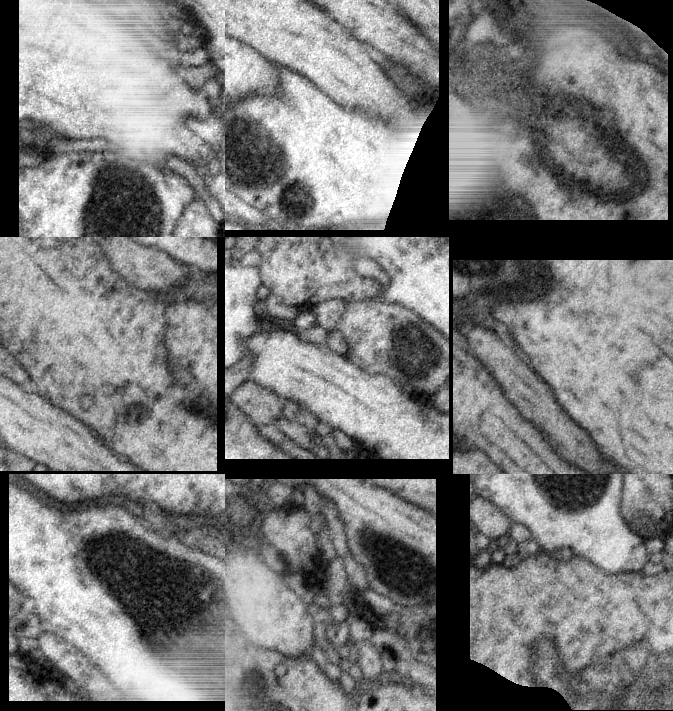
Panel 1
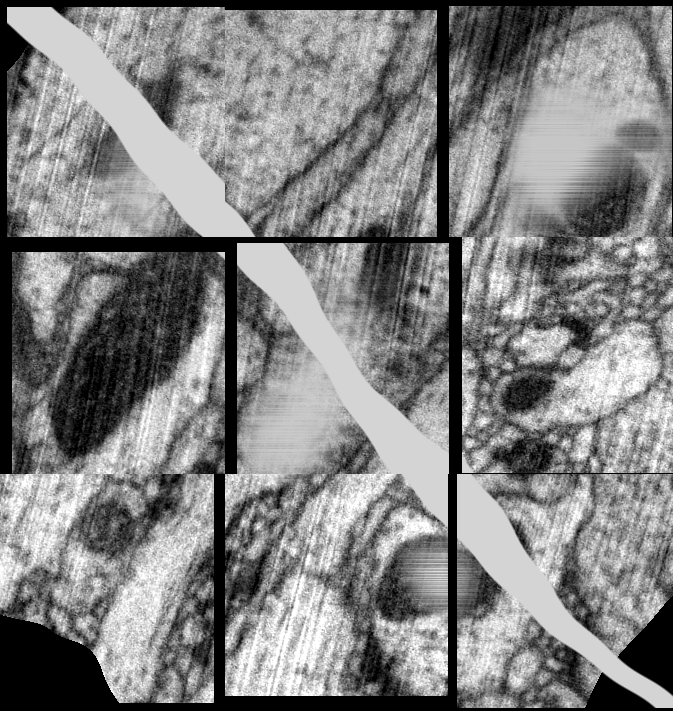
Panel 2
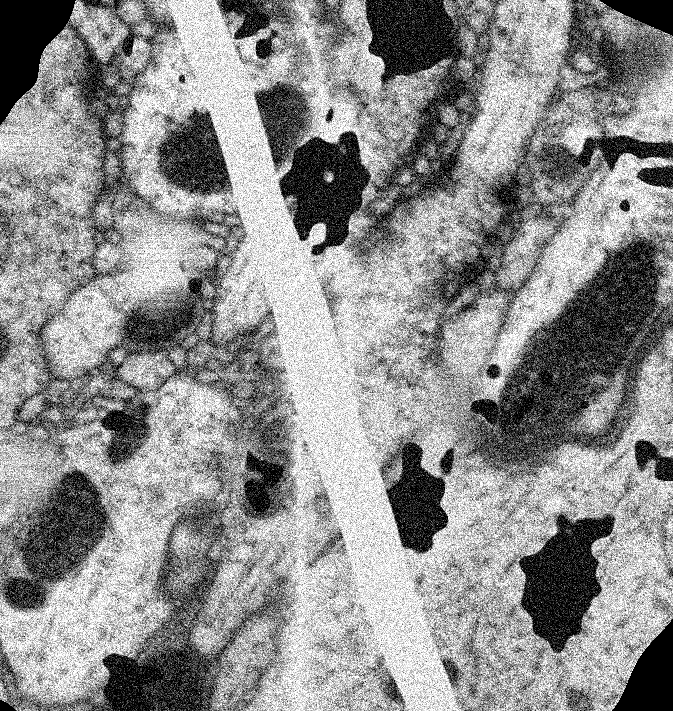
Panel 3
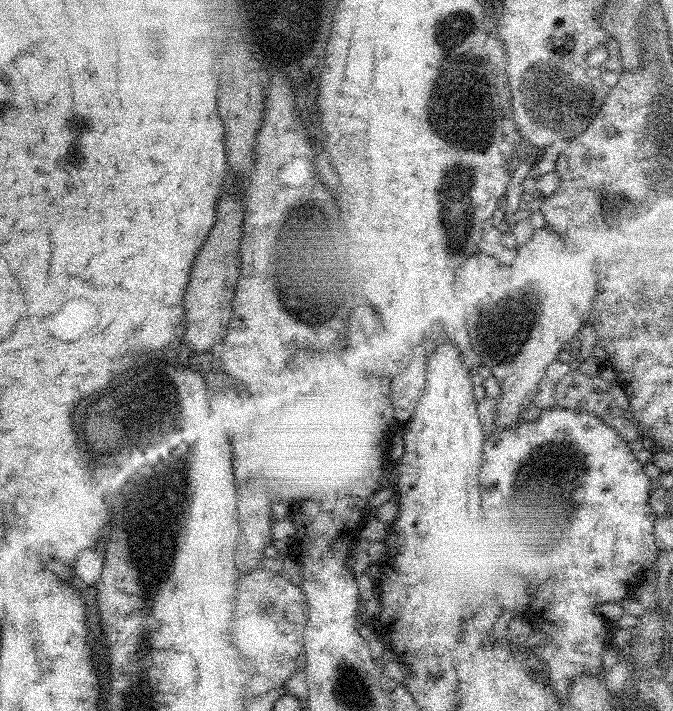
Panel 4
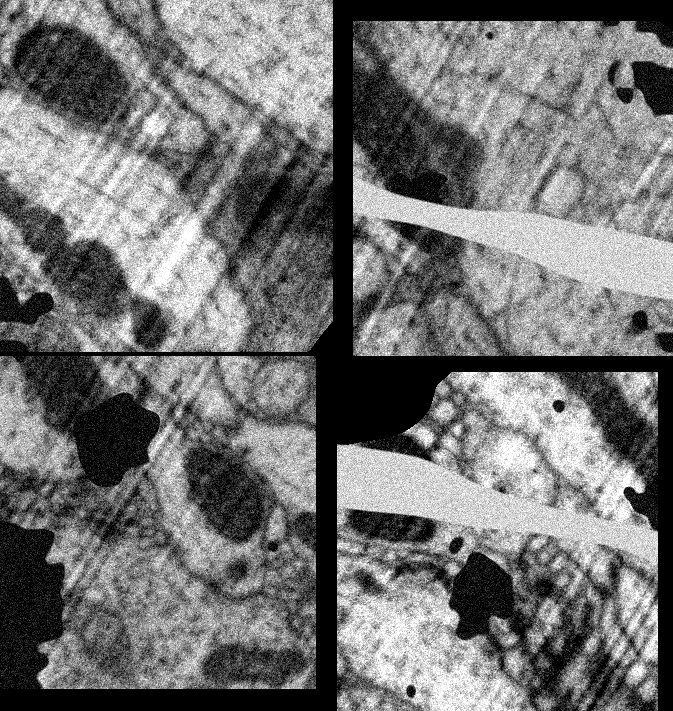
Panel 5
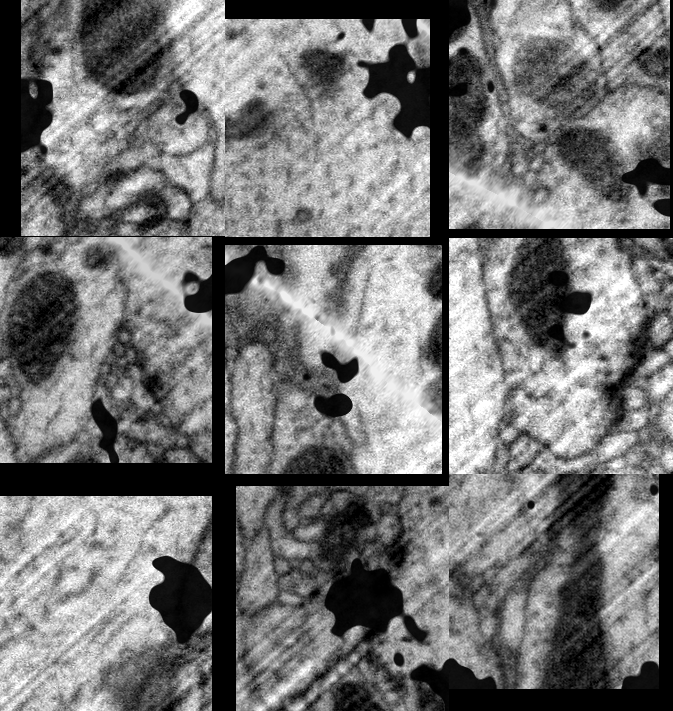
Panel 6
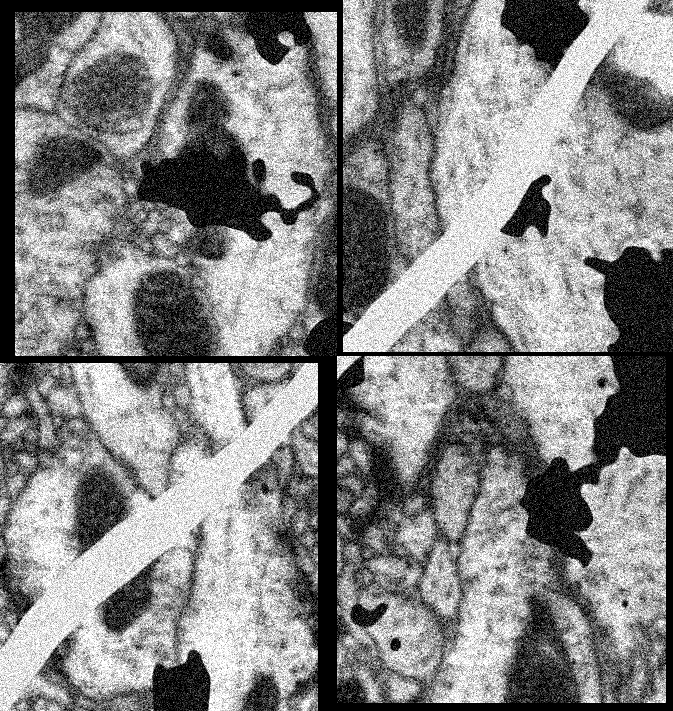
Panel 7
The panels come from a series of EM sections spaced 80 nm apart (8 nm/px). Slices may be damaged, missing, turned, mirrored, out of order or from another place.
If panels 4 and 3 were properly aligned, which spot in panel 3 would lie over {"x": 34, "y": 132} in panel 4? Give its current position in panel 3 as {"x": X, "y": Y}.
{"x": 484, "y": 688}

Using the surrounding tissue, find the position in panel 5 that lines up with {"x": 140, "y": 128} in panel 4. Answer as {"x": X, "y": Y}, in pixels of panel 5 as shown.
{"x": 290, "y": 36}

